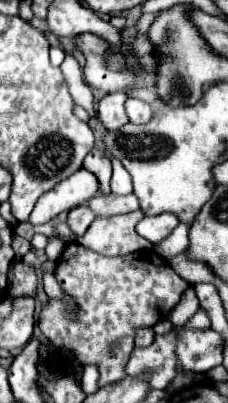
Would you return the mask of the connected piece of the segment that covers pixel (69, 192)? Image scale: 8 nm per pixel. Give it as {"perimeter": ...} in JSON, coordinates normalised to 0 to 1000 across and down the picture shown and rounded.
{"perimeter":[[[351,419],[167,494],[149,524],[132,529],[132,553],[140,558],[211,553],[219,543],[254,538],[272,524],[307,524],[377,504],[421,484],[421,474],[430,474],[421,439],[395,424]]]}

